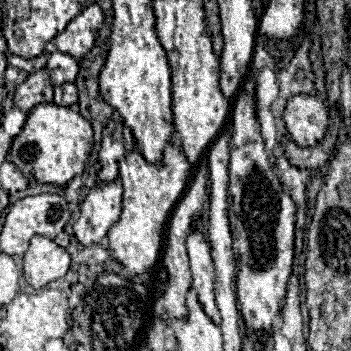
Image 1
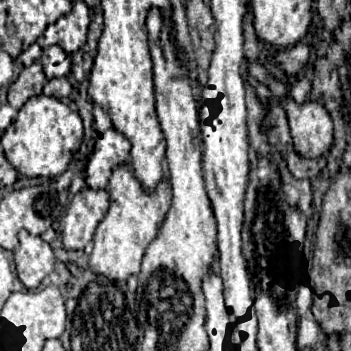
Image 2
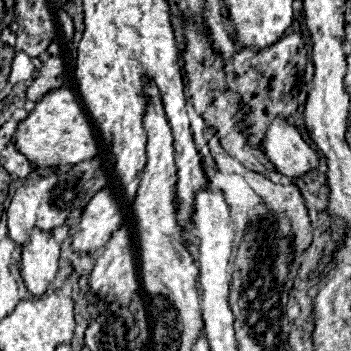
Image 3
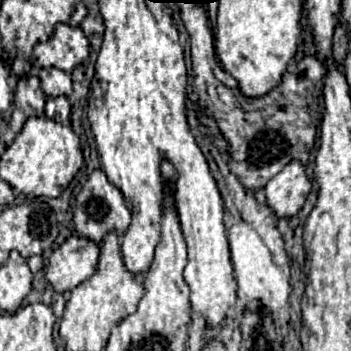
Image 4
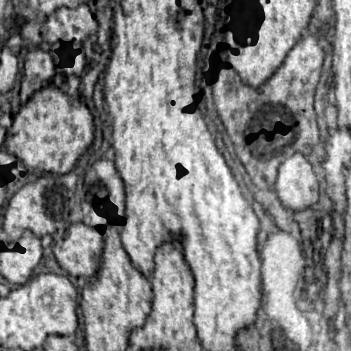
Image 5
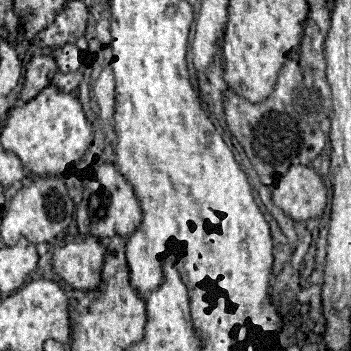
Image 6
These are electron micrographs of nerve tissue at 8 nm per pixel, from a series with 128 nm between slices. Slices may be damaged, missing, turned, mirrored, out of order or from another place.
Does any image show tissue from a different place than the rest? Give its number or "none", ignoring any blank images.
none

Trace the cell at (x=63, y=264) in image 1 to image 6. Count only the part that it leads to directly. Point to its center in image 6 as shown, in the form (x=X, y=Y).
(x=11, y=265)

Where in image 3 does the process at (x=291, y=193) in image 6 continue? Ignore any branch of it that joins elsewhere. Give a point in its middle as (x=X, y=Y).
(x=290, y=153)

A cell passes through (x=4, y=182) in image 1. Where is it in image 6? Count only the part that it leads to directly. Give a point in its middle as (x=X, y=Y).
(x=6, y=168)

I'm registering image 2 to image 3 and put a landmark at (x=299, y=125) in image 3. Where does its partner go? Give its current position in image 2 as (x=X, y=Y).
(x=316, y=118)

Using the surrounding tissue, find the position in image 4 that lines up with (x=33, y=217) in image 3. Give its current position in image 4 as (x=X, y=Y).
(x=9, y=243)

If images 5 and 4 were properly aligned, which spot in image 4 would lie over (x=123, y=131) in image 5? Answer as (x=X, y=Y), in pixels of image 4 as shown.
(x=113, y=153)

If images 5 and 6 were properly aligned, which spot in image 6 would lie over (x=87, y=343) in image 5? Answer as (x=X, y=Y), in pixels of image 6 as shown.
(x=81, y=349)

